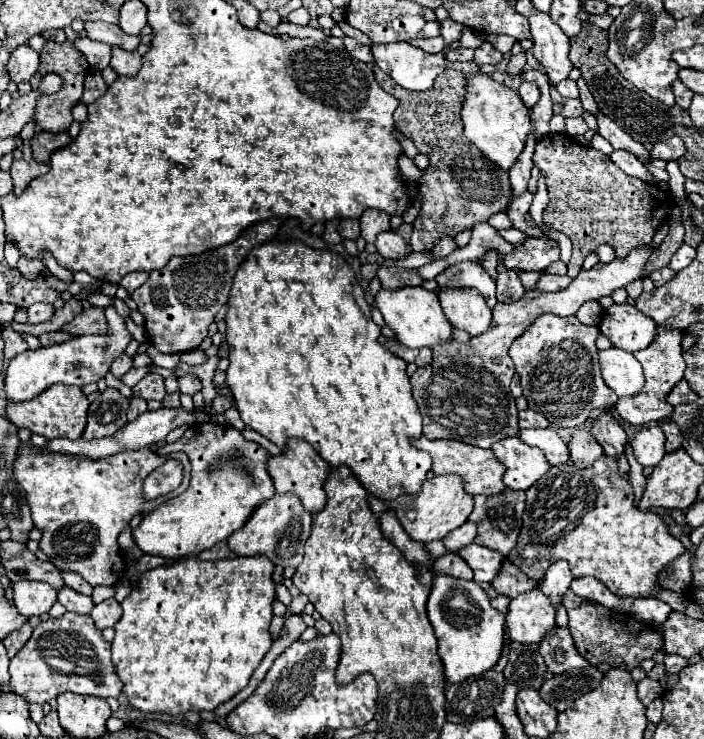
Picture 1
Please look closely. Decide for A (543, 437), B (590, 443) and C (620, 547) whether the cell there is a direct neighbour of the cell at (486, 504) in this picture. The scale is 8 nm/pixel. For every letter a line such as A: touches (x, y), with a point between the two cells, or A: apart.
A: apart
B: apart
C: touches (521, 524)

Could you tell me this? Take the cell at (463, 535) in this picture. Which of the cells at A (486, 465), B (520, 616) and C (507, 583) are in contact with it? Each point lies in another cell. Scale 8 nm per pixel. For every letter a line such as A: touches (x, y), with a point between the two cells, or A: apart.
A: apart
B: apart
C: apart

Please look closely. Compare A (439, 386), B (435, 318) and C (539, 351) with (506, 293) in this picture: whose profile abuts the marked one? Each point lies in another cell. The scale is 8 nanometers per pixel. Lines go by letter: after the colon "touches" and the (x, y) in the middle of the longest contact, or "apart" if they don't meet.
A: touches (513, 301)
B: apart
C: apart

